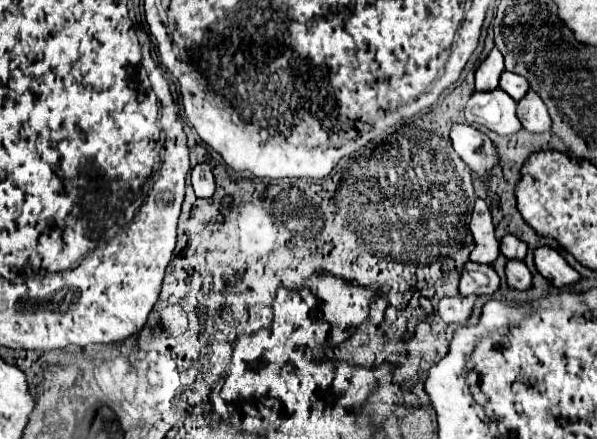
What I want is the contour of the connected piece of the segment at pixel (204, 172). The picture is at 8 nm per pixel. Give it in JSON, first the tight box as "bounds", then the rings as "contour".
{"bounds":[191,162,215,198],"contour":[[[207,162],[197,164],[191,170],[191,182],[193,182],[193,190],[197,194],[197,198],[211,198],[215,192],[215,178],[211,172],[211,166]]]}

